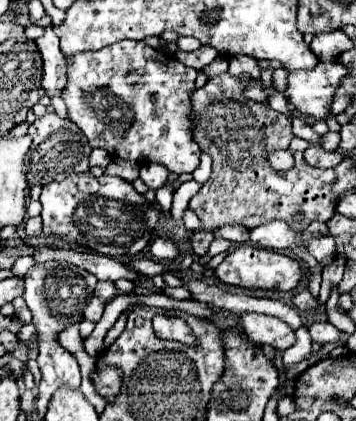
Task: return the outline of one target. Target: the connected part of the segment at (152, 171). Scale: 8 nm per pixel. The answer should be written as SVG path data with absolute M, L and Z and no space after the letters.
M148 163L142 165L140 169L140 179L146 183L148 189L158 189L162 185L166 185L170 171L164 165L156 165L156 163Z

